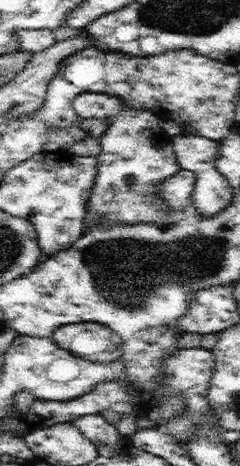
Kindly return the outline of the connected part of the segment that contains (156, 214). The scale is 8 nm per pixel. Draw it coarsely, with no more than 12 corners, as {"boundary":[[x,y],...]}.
{"boundary":[[107,93],[74,102],[104,118],[87,227],[162,221],[183,170],[149,109]]}

